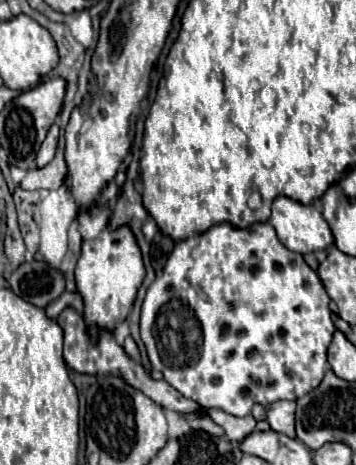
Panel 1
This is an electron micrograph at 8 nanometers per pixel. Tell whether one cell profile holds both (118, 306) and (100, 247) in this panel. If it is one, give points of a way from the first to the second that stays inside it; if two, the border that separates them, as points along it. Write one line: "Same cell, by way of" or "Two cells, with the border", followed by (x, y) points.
Same cell, by way of (115, 299)

